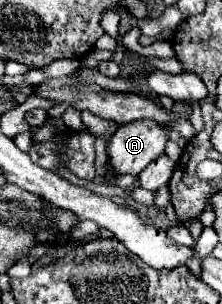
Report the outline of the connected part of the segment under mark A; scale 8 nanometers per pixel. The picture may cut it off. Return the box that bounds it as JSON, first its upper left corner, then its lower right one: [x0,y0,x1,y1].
[106,121,168,175]

